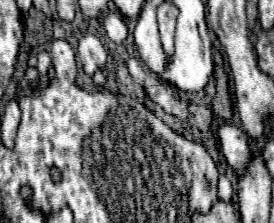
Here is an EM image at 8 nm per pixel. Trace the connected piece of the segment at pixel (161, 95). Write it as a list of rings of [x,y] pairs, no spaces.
[[[130,58],[128,60],[128,70],[130,74],[134,76],[134,80],[144,86],[146,94],[150,96],[150,100],[158,102],[166,112],[178,116],[178,118],[186,118],[188,112],[186,112],[186,102],[182,102],[178,96],[176,96],[176,90],[164,86],[154,74],[150,74],[148,70],[142,70],[142,62],[138,58]]]

